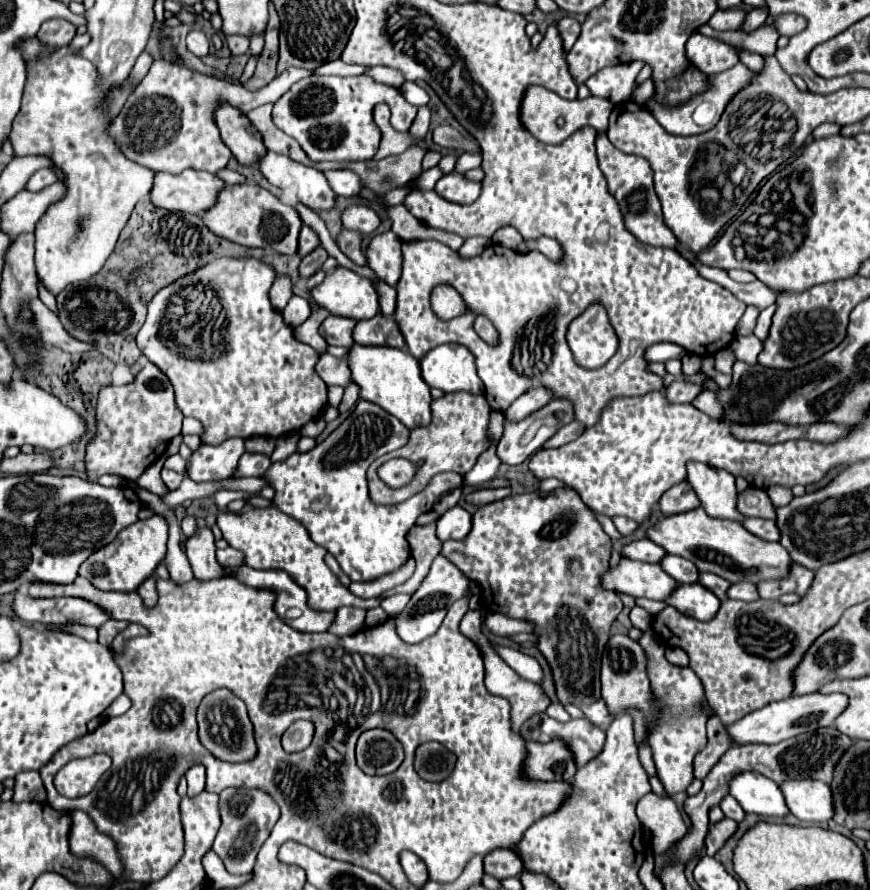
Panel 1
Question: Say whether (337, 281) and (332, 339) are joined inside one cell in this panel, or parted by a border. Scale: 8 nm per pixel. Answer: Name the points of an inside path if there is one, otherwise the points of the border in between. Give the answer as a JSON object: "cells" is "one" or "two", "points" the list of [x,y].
{"cells":"two","points":[[330,314],[340,315],[341,317],[350,317],[351,319],[354,319],[358,322]]}

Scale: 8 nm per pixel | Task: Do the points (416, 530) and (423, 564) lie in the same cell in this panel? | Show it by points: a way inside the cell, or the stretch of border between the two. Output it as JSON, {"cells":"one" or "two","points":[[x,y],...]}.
{"cells":"one","points":[[420,547]]}

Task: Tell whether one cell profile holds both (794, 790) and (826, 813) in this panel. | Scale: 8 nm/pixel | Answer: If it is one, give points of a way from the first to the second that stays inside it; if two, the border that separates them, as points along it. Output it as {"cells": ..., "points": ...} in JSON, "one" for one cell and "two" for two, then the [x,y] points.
{"cells":"one","points":[[810,803]]}

